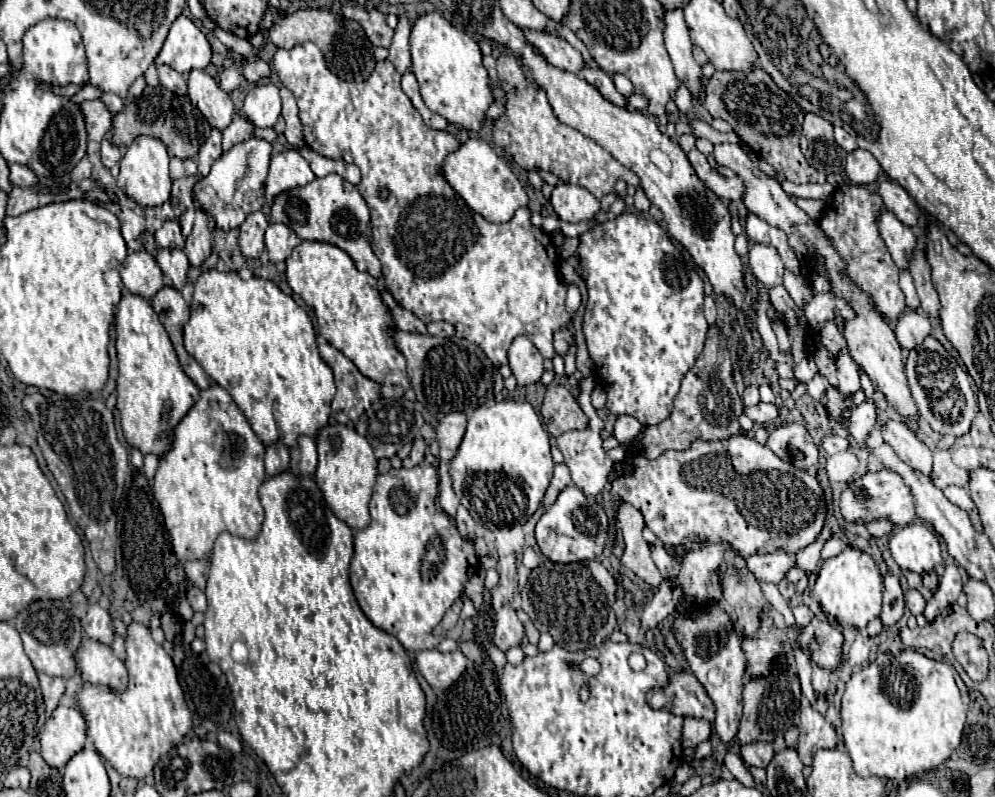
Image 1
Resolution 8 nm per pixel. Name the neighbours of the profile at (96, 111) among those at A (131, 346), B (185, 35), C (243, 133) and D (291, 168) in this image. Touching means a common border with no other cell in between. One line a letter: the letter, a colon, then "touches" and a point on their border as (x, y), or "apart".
A: apart
B: apart
C: apart
D: apart

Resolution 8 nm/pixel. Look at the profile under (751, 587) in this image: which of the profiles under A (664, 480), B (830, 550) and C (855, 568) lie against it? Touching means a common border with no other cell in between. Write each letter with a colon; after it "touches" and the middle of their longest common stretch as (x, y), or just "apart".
A: touches (738, 552)
B: apart
C: apart

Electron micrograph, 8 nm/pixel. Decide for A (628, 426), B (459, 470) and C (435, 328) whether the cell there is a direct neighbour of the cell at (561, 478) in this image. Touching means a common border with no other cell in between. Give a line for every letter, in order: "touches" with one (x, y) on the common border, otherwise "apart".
A: apart
B: touches (549, 483)
C: apart

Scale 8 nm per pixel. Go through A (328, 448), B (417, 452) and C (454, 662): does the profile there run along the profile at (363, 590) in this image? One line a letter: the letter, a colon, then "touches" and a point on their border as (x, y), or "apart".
A: touches (368, 505)
B: touches (413, 466)
C: touches (422, 649)

